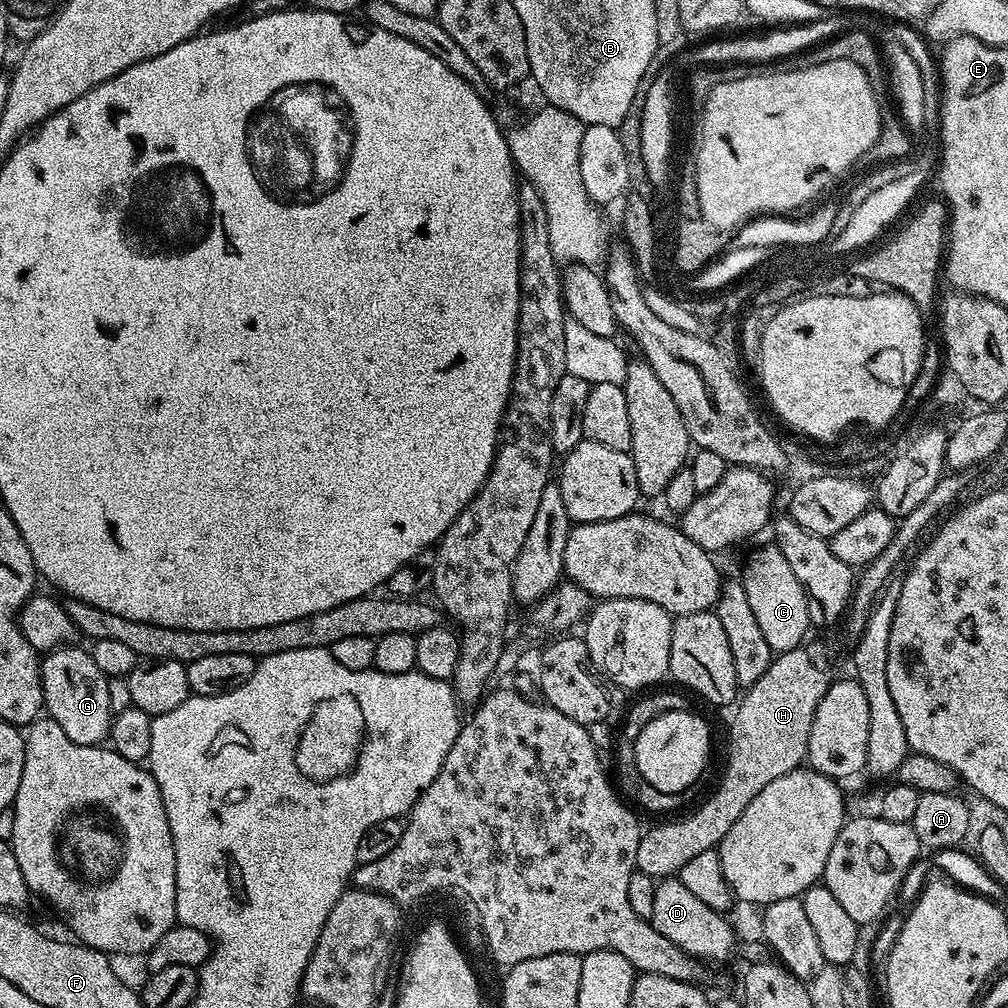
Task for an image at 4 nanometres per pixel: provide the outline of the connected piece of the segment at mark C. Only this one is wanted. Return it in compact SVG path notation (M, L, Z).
M775 544L764 546L749 556L740 583L746 590L746 600L761 627L762 636L775 653L789 652L805 641L805 634L812 624L808 596Z

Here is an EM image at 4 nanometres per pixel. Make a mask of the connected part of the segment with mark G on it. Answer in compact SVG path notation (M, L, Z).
M80 647L55 648L41 659L40 681L44 691L44 708L51 720L58 722L58 726L62 726L62 730L66 730L66 738L70 738L70 742L99 745L109 739L112 730L114 713L110 710L109 677L104 676L102 670L98 670L91 651L87 647Z

